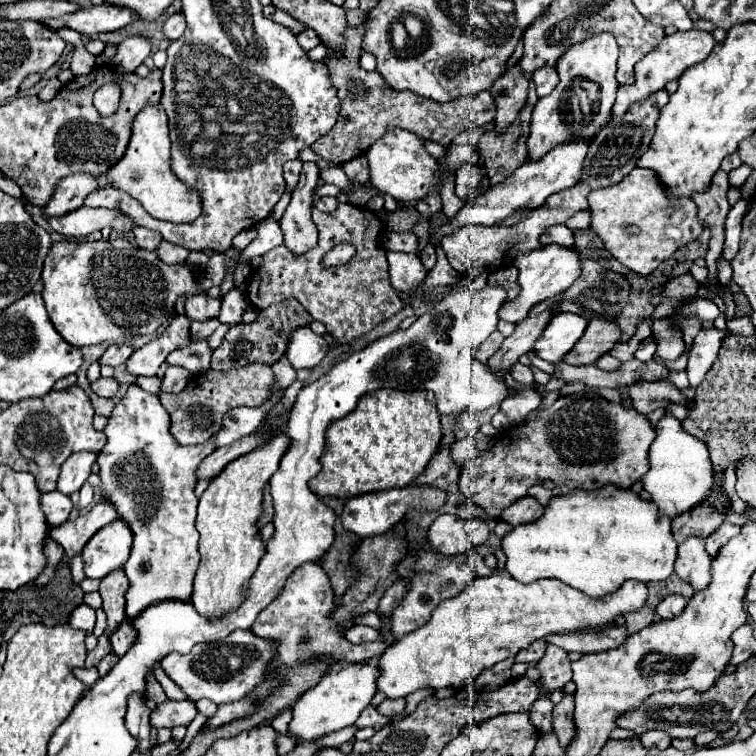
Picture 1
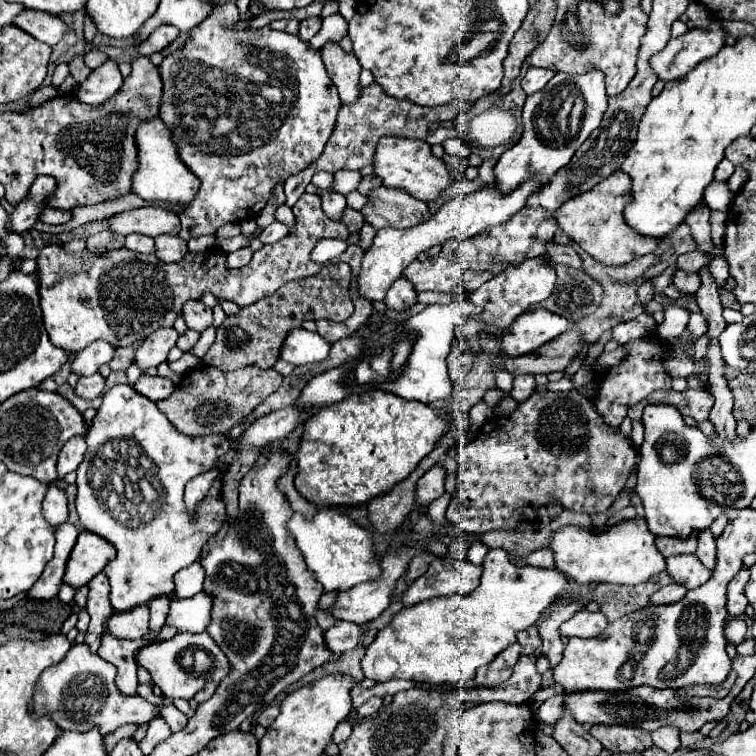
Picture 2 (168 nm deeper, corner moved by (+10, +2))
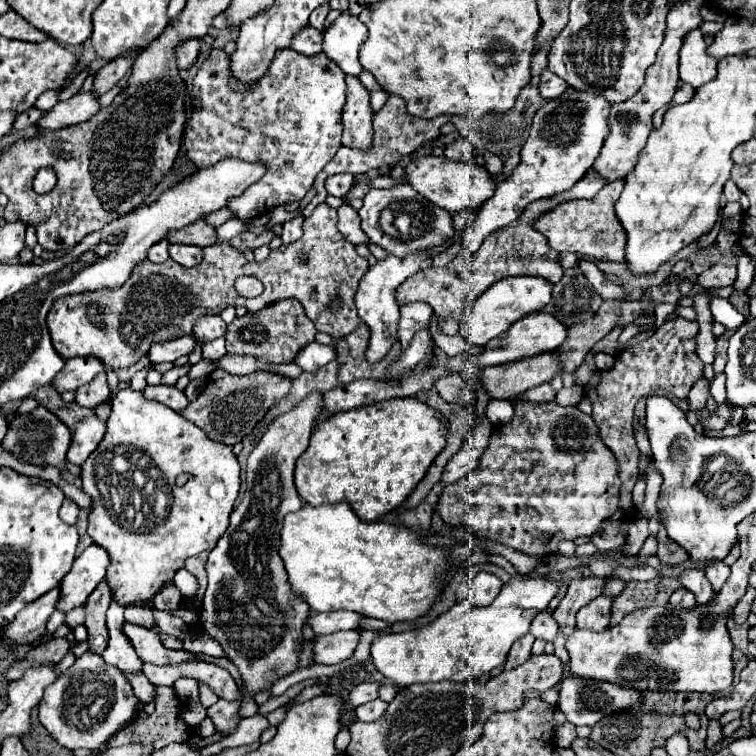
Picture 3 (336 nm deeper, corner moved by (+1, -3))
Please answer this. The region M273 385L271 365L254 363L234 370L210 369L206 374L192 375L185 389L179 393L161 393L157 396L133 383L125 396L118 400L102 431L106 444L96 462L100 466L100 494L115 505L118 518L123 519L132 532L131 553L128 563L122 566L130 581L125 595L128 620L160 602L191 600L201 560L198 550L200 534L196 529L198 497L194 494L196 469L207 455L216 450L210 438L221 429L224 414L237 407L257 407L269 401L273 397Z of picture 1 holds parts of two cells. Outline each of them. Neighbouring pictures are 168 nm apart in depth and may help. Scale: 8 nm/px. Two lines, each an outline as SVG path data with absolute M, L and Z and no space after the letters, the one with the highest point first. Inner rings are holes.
M254 363L242 368L226 371L208 370L206 374L192 375L183 391L161 393L159 399L170 416L170 431L176 442L182 445L196 445L210 441L221 429L222 418L226 412L241 406L257 407L273 397L274 374L271 365Z
M135 383L130 384L125 396L118 400L102 432L106 436L106 444L96 460L102 482L100 494L115 505L118 518L128 524L133 538L128 563L122 566L130 581L125 595L128 620L160 602L189 602L201 560L198 550L200 534L196 529L198 497L194 494L196 469L207 455L216 450L214 444L211 441L196 445L177 443L171 435L170 416L159 396L146 392Z

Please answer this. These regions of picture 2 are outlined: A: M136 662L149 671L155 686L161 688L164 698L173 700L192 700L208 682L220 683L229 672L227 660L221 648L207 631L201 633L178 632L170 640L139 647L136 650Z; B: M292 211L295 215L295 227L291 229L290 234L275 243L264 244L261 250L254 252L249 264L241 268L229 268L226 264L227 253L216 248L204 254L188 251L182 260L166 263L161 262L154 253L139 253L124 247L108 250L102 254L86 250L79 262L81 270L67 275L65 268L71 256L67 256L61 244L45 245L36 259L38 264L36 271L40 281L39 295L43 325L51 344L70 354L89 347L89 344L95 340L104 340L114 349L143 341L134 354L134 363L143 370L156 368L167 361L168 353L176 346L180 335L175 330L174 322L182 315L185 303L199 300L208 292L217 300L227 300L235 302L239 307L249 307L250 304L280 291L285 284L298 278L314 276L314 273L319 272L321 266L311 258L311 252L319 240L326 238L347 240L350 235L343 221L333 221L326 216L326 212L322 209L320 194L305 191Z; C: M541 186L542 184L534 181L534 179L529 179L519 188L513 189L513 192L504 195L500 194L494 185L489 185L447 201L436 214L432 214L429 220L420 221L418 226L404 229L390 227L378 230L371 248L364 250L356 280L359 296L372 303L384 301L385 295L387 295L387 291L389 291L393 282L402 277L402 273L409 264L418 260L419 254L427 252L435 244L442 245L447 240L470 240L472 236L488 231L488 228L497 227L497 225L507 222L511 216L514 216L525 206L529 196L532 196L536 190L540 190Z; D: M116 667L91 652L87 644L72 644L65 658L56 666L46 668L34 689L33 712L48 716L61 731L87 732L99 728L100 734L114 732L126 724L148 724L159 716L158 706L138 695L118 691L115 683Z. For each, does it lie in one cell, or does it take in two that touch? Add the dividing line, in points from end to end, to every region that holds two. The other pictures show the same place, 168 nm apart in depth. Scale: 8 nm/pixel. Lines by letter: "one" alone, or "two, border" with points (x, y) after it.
A: one
B: two, border (173, 327), (160, 327), (153, 331), (144, 341)
C: one
D: one

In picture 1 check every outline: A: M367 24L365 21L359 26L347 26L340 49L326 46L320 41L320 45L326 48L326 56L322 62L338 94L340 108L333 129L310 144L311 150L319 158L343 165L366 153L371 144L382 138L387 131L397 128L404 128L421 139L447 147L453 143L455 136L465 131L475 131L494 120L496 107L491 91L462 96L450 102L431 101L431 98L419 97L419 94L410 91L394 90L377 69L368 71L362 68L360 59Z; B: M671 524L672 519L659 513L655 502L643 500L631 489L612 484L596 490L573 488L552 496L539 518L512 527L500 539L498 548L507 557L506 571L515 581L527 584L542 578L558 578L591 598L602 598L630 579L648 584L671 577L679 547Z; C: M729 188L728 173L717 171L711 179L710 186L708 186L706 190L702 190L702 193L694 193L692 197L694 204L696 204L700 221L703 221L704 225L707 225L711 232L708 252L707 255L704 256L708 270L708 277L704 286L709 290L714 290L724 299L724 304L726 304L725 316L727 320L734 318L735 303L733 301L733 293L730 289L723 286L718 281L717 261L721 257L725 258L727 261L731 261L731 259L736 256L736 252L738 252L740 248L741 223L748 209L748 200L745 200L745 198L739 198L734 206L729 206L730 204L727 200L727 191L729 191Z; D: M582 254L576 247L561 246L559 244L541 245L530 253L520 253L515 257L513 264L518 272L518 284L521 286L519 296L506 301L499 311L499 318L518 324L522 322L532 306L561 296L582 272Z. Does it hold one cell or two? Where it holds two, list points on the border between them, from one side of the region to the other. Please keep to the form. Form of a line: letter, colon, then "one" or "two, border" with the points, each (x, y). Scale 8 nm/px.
A: one
B: one
C: two, border (731, 207), (726, 213), (724, 221), (722, 256)
D: one

